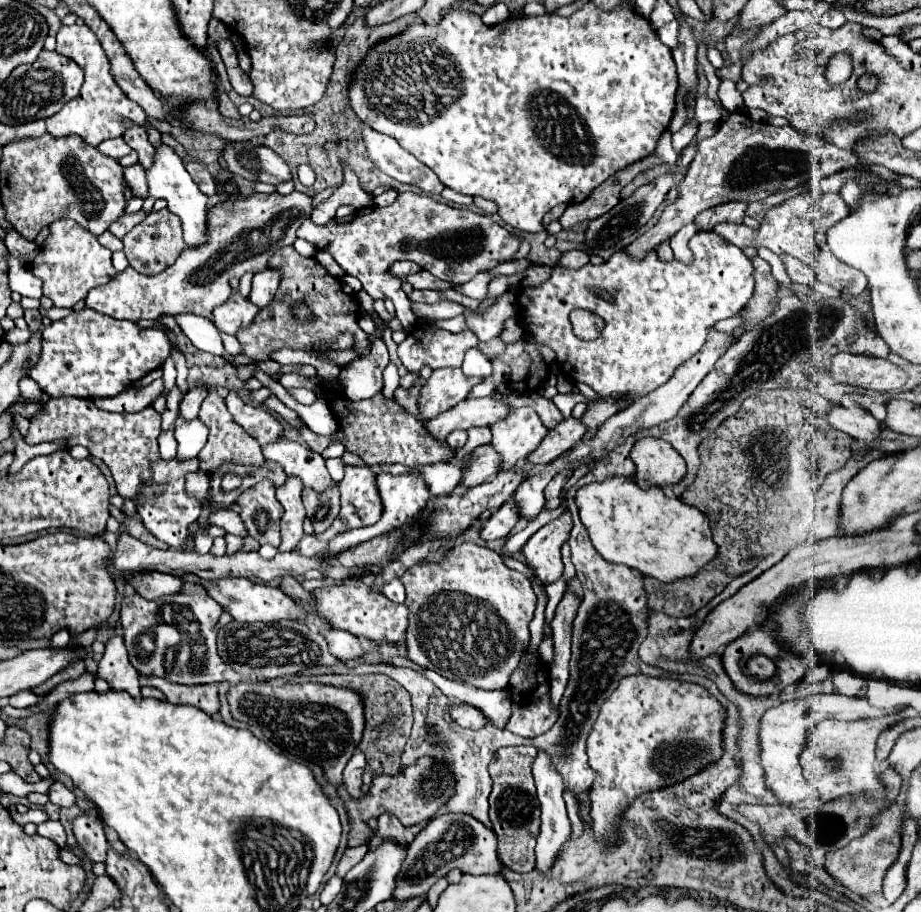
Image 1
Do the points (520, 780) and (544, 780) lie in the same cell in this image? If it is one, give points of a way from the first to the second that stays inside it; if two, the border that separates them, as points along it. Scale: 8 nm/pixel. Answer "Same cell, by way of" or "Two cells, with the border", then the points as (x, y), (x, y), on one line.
Two cells, with the border (536, 860), (534, 849), (540, 834), (541, 809), (539, 799), (536, 797), (535, 779), (532, 779), (532, 763), (536, 760), (536, 753), (539, 750)

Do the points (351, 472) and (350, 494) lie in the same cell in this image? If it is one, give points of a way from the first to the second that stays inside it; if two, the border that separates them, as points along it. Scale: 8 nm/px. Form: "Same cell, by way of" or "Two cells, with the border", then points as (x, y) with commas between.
Same cell, by way of (350, 483)

